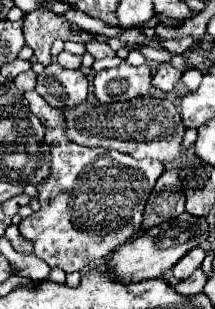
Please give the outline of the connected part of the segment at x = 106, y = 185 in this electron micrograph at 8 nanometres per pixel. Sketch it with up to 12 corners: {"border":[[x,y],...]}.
{"border":[[24,92],[52,168],[22,218],[64,272],[142,228],[164,164],[66,136],[64,108]]}

